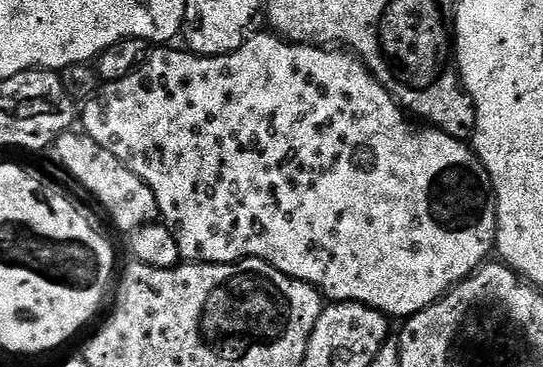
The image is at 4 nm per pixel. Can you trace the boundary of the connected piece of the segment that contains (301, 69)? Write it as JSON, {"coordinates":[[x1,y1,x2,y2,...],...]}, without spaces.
{"coordinates":[[256,33,235,52,221,56,192,54,187,49,174,51,171,45,152,50,132,75,116,83,103,83,99,94,82,104,82,130,153,189,162,222,173,233,173,241,177,241,184,260,236,263,239,259,260,259,290,279,313,285,328,300,364,303,392,320,406,321,433,305,462,279,468,279,488,262,490,255,487,254,495,251,495,197,489,173,464,140,449,137,430,125,412,122,408,112,375,80,366,63,350,50,292,43,281,35,266,34]]}

